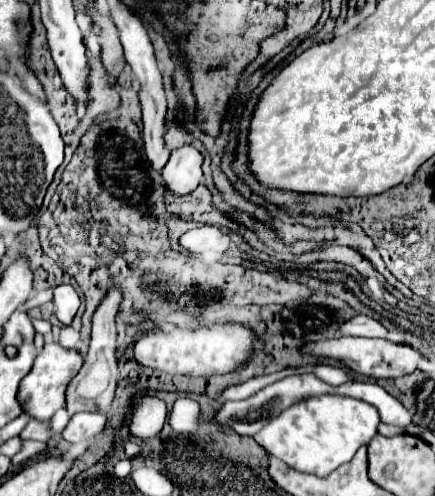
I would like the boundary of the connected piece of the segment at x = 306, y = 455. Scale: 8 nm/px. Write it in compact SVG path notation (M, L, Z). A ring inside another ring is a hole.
M321 396L319 400L307 400L283 412L283 416L271 420L267 428L259 430L255 440L267 450L267 454L283 460L291 468L315 476L327 476L337 466L351 460L359 446L371 442L377 434L377 424L379 414L369 404L343 396Z

